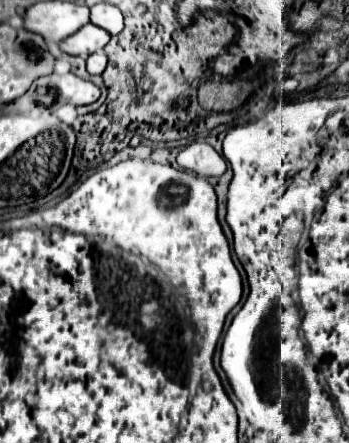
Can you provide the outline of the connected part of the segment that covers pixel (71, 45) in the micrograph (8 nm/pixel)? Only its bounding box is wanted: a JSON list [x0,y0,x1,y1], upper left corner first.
[59,24,109,58]

